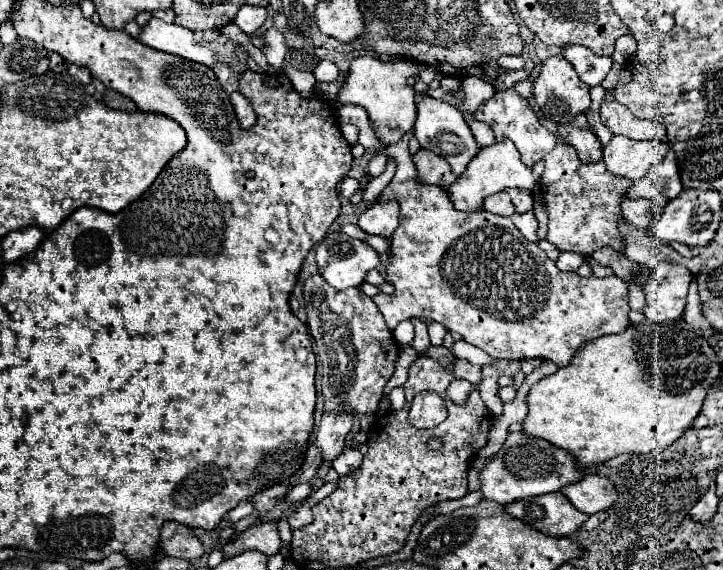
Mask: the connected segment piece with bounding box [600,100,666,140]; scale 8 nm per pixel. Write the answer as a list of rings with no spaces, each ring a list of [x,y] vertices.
[[[604,100],[600,106],[602,122],[614,132],[632,140],[666,140],[666,128],[654,120],[636,118],[628,108],[614,100]]]

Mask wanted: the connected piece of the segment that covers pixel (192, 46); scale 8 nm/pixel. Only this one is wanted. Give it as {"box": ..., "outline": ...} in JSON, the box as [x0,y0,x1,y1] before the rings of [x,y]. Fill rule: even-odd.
{"box":[138,18,216,66],"outline":[[[152,18],[146,26],[140,28],[138,40],[154,50],[170,52],[194,62],[200,62],[204,66],[212,66],[216,62],[216,56],[212,50],[202,46],[196,38],[194,32],[190,32],[184,26],[178,24],[166,24],[158,18]]]}

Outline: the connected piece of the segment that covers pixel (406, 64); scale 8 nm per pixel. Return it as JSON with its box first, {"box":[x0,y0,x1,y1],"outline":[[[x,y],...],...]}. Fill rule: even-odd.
{"box":[338,56,420,144],"outline":[[[358,56],[352,60],[348,76],[338,92],[338,100],[342,104],[358,104],[366,108],[370,120],[376,126],[376,132],[380,140],[386,140],[386,144],[394,144],[400,140],[400,136],[408,130],[412,130],[416,122],[416,102],[414,102],[414,88],[408,84],[408,80],[418,78],[420,64],[410,60],[390,60],[382,62],[372,56]]]}

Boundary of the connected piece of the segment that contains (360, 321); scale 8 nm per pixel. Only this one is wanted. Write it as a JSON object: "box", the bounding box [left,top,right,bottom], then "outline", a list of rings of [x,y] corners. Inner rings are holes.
{"box":[302,272,398,414],"outline":[[[320,272],[308,276],[302,294],[308,314],[306,326],[322,364],[324,414],[374,414],[384,386],[394,374],[394,360],[398,358],[398,346],[374,300],[364,296],[360,288],[332,288]]]}

